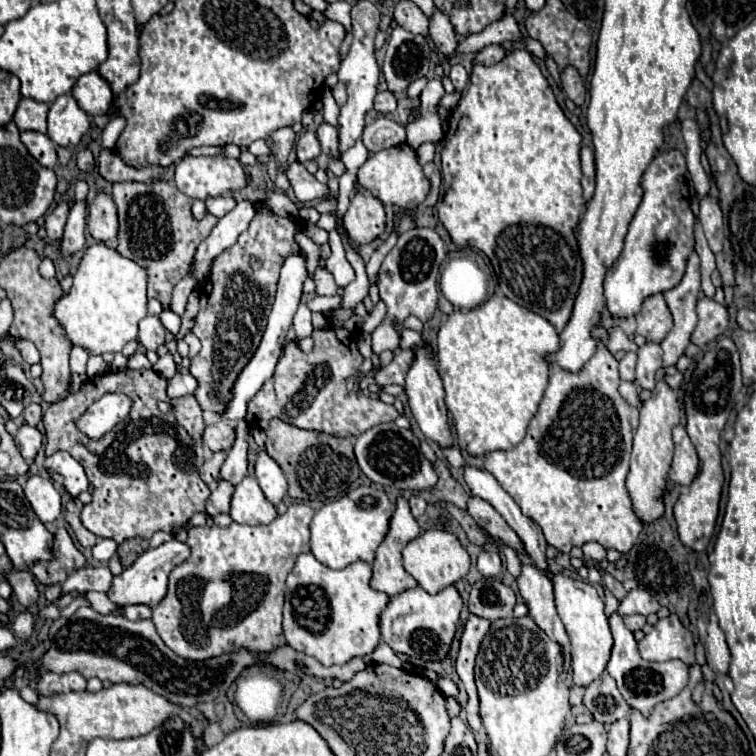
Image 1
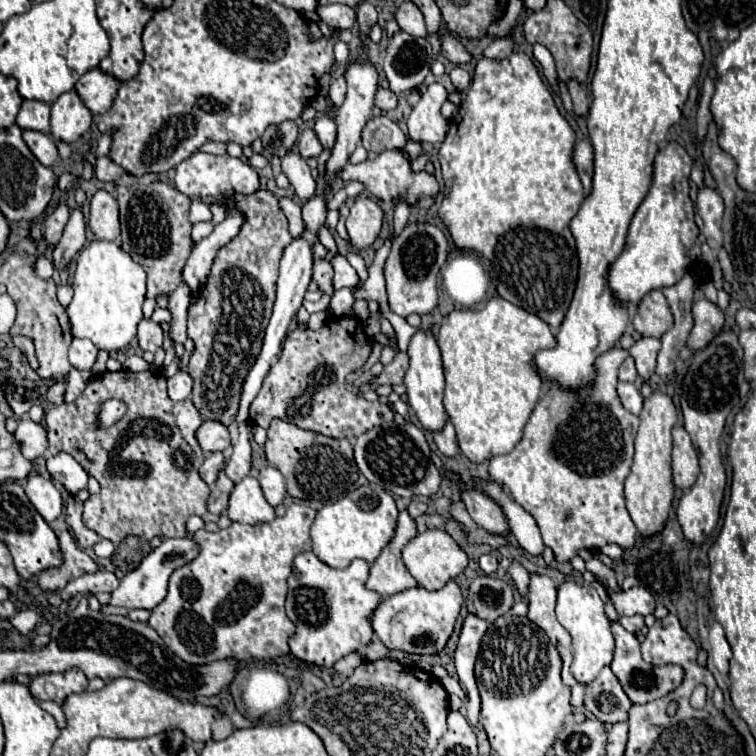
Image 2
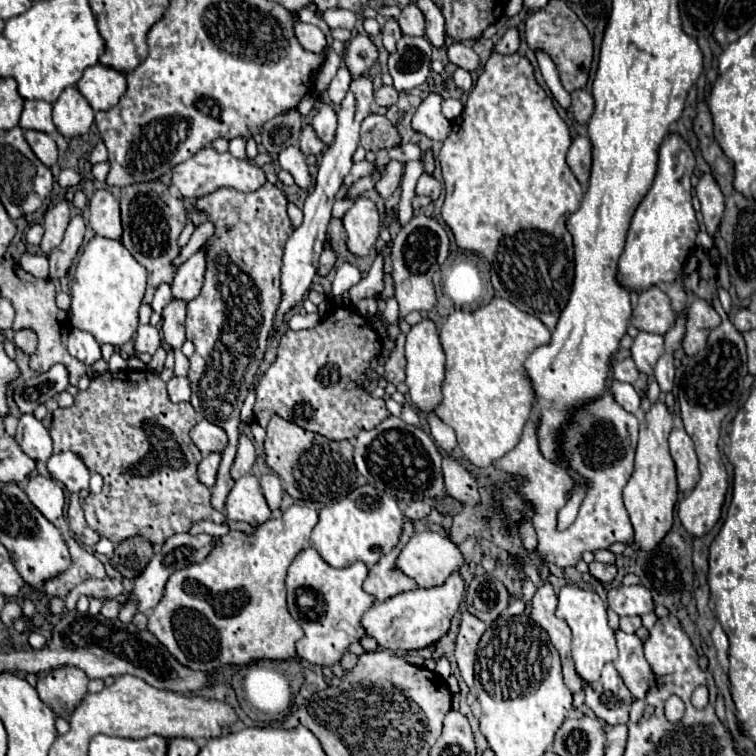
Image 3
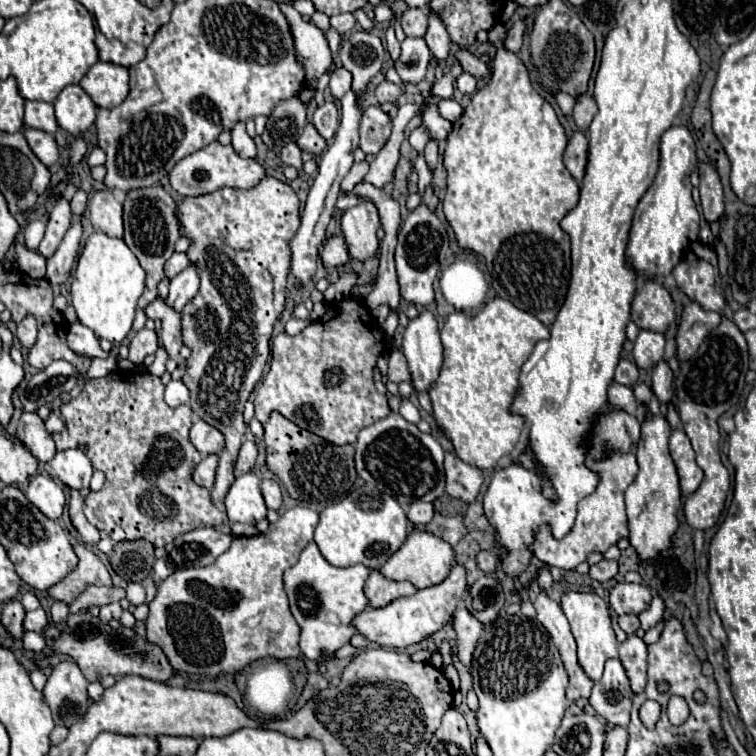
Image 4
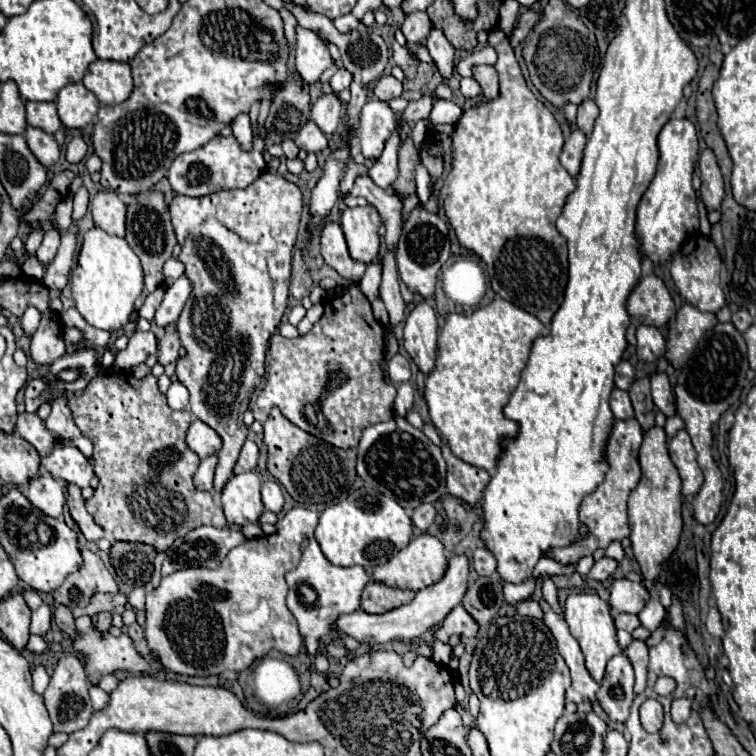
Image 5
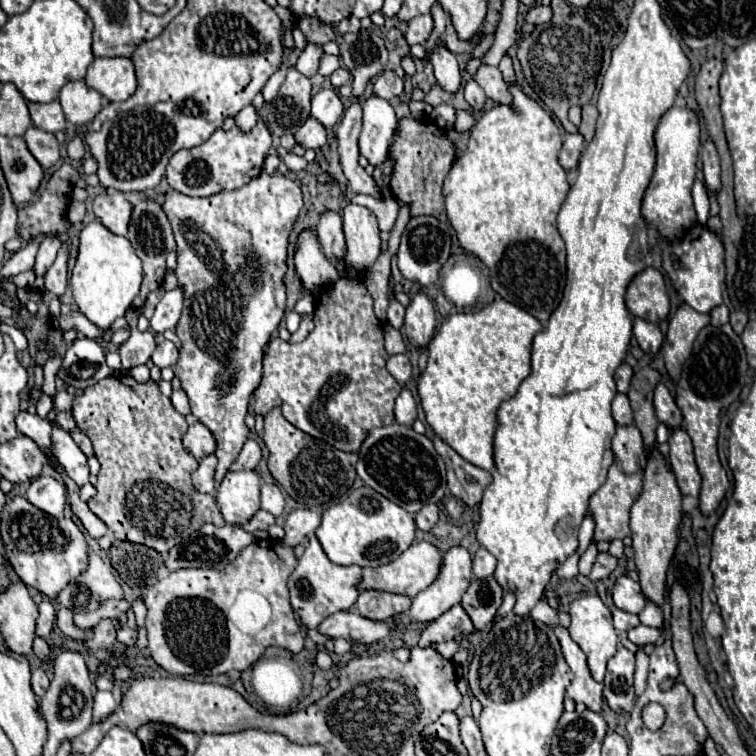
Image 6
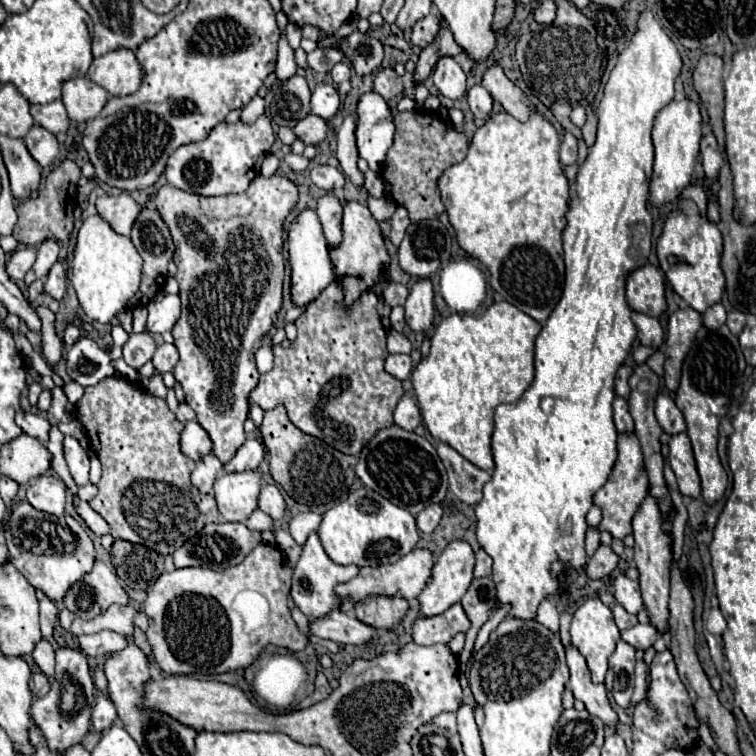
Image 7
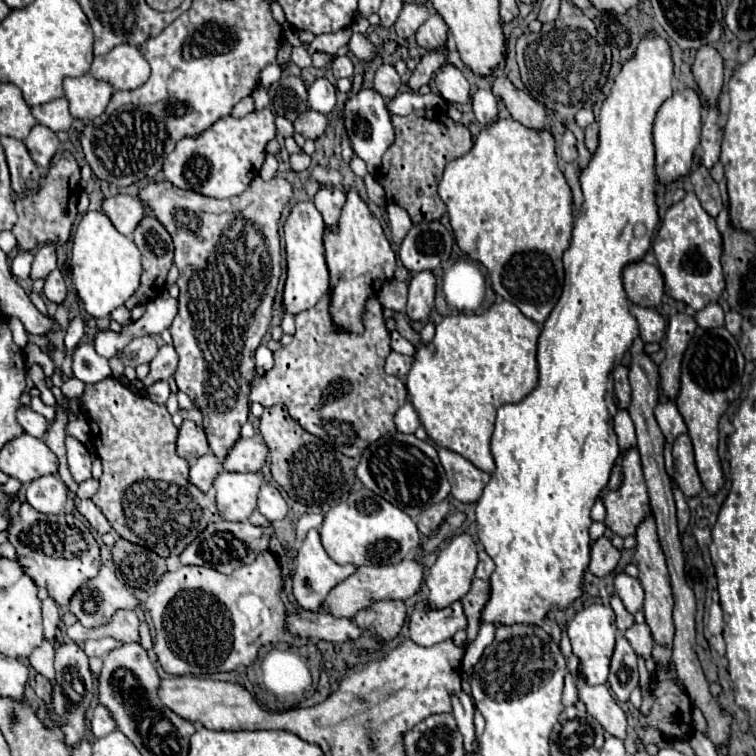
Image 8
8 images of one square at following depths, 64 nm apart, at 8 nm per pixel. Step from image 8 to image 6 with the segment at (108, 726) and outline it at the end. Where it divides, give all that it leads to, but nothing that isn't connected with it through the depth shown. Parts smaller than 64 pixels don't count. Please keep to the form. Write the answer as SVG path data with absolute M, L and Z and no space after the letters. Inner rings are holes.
M96 690L96 694L94 694L94 722L100 722L106 716L110 716L114 712L114 708L116 708L114 694Z

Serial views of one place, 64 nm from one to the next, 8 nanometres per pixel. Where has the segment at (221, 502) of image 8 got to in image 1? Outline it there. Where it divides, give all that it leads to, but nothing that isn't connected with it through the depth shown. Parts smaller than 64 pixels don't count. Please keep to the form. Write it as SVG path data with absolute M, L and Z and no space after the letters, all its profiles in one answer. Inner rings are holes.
M246 476L232 496L230 518L238 524L270 524L276 518L276 508L266 500L264 492L260 490L256 478Z

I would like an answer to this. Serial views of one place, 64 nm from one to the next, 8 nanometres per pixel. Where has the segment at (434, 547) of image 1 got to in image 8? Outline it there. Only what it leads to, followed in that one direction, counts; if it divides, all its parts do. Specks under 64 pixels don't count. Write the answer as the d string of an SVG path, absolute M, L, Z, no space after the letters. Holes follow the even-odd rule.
M402 560L392 566L360 566L356 574L340 582L332 588L324 602L324 610L332 612L334 616L346 616L354 618L354 614L362 608L366 608L374 600L408 600L412 598L424 580L424 566L418 560Z

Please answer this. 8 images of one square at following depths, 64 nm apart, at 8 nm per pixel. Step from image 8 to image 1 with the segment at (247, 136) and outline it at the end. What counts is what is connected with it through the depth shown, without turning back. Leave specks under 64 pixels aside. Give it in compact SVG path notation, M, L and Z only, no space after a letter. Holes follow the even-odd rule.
M186 156L176 164L176 186L192 200L206 200L248 184L238 160L222 156Z

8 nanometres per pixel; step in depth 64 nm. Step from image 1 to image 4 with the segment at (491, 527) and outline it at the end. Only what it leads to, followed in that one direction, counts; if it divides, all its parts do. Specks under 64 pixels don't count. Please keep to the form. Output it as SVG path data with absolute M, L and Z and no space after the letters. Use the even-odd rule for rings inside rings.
M446 452L444 468L446 468L446 492L452 498L472 504L484 482L482 472L476 466L462 462L456 454L450 454L450 452Z

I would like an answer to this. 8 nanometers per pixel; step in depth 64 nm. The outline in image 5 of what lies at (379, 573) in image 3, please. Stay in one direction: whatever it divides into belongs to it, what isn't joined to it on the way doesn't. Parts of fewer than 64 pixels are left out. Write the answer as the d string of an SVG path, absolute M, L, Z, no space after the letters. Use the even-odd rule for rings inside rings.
M370 580L362 594L362 608L370 614L382 614L396 606L408 604L414 598L414 594L416 594L414 590L400 590L400 588L392 588L382 582Z

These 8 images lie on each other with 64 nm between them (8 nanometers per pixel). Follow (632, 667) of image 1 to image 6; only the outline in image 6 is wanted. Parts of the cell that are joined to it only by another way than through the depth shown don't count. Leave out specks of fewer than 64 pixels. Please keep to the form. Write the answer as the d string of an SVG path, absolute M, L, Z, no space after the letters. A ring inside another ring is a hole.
M644 650L636 652L636 674L634 674L634 688L636 696L640 696L646 688L646 676L648 676L648 656Z

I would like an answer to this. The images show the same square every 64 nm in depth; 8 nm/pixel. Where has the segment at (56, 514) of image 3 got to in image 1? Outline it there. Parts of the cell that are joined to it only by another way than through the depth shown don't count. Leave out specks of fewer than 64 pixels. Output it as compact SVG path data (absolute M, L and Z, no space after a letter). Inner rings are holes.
M30 476L24 486L24 494L32 510L44 524L54 522L60 516L60 494L50 480L44 480L40 476Z

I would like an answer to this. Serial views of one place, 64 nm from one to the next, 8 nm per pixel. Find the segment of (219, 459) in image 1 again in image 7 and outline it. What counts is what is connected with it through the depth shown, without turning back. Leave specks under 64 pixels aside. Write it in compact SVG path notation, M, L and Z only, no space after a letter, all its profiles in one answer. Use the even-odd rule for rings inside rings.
M208 454L208 456L204 456L202 460L196 462L196 468L192 472L192 484L200 492L210 494L212 492L212 484L216 480L216 476L220 474L220 470L222 470L220 460L214 454Z

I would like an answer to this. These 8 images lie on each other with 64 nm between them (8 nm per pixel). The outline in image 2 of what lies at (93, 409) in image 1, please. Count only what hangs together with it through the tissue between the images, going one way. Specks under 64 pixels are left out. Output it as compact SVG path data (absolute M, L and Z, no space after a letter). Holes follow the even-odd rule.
M110 398L110 400L102 402L102 408L96 416L96 424L100 428L108 428L108 426L116 424L124 414L126 414L126 404L118 398Z

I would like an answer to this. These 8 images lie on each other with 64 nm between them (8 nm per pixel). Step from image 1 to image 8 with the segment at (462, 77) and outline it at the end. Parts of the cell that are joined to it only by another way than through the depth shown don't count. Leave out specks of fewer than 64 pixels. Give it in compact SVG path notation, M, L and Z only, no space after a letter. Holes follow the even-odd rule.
M476 90L472 94L472 112L476 116L476 120L482 124L482 126L488 126L494 122L494 118L498 116L498 108L496 108L496 98L490 90Z

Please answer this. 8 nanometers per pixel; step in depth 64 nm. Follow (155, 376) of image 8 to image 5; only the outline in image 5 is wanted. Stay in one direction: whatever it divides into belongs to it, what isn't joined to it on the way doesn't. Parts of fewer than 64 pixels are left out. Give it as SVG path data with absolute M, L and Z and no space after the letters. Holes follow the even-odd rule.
M170 324L170 328L164 328L166 334L158 342L158 362L160 364L170 364L178 360L178 350L180 350L180 338L176 332L176 324Z

